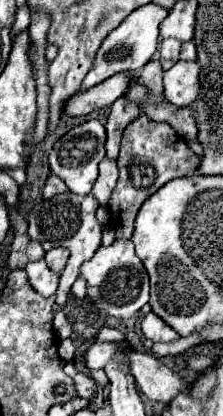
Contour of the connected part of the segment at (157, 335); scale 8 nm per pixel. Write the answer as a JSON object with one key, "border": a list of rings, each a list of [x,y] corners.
{"border":[[[154,312],[146,314],[142,318],[142,334],[144,338],[152,340],[152,342],[172,342],[176,338],[180,338],[162,318],[158,318]]]}

